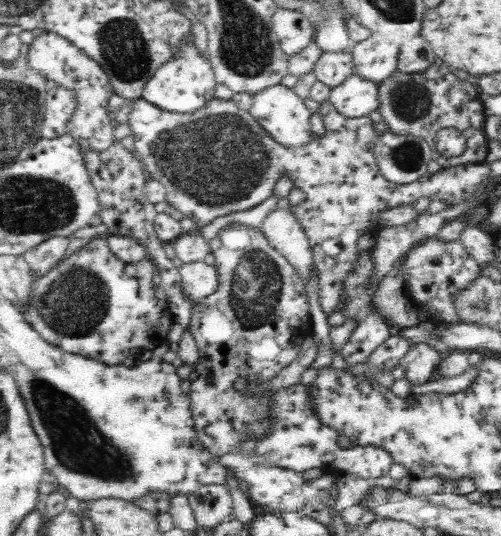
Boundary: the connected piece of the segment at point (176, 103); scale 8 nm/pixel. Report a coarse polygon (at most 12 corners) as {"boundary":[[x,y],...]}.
{"boundary":[[192,42],[163,64],[142,98],[192,114],[214,98],[211,64]]}

